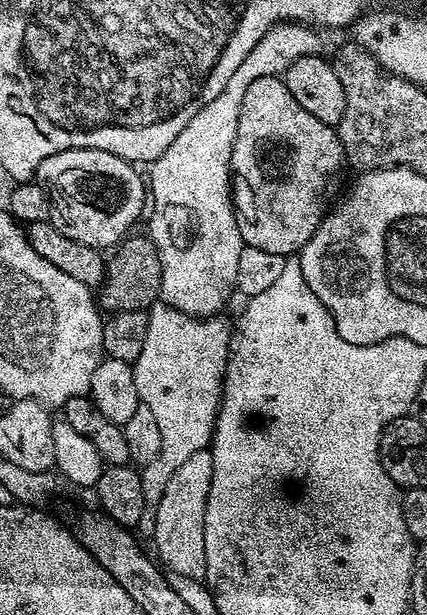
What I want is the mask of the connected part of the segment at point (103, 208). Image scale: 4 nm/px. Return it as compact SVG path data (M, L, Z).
M70 149L69 151L63 151L62 153L54 153L54 157L46 157L46 161L42 161L42 165L38 165L36 174L34 176L35 182L40 184L40 188L48 195L48 200L52 206L52 217L50 222L52 222L55 227L57 227L62 234L66 237L70 237L70 241L78 241L82 245L90 245L91 247L97 249L112 249L117 246L133 230L132 227L136 223L136 218L140 214L145 214L146 211L146 183L140 180L140 175L133 164L126 162L122 157L118 157L114 153L109 151L99 151L98 149Z

